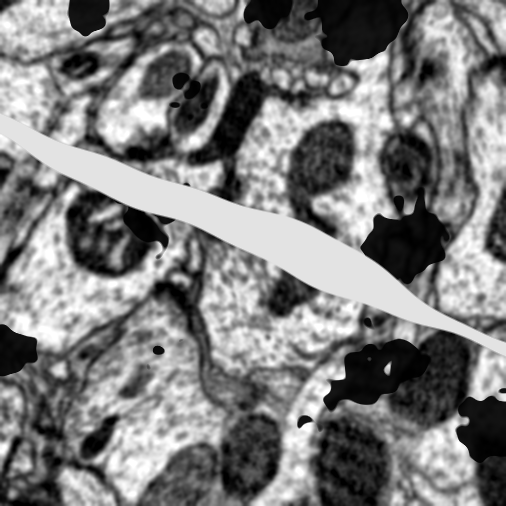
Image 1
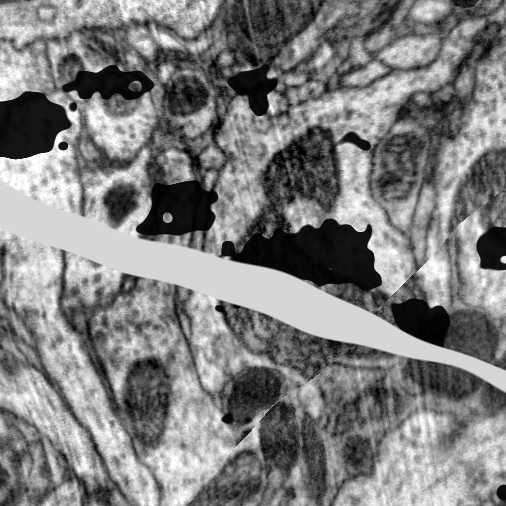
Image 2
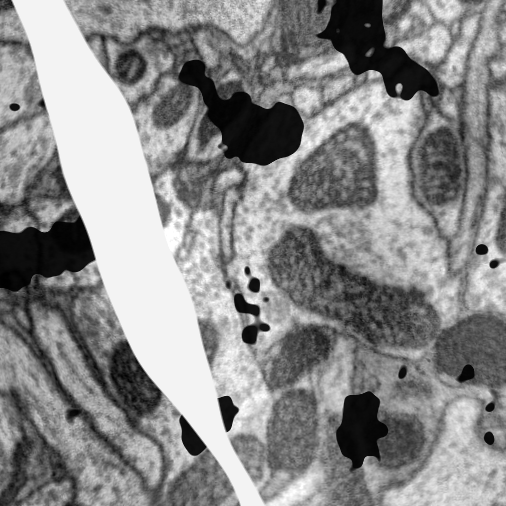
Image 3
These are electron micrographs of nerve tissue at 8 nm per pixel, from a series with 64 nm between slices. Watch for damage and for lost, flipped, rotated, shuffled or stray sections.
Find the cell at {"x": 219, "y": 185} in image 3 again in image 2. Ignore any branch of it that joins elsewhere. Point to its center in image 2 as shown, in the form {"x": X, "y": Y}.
{"x": 213, "y": 157}

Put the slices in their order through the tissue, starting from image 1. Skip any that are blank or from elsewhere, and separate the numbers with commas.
1, 3, 2

